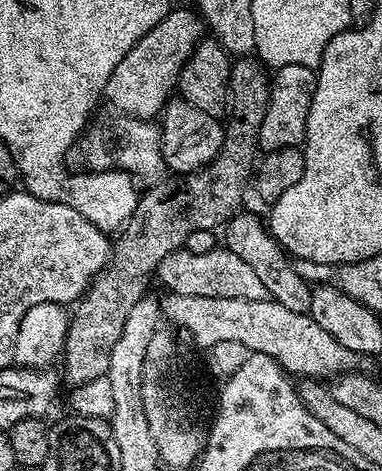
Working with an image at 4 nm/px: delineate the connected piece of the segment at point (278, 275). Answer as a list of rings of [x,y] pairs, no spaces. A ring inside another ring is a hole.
[[[242,210],[230,217],[224,231],[225,247],[229,248],[232,254],[240,254],[240,258],[244,258],[244,262],[248,262],[248,266],[252,266],[252,270],[260,274],[260,282],[264,282],[269,299],[280,306],[286,306],[288,310],[309,313],[311,285],[296,274],[287,253],[271,236],[269,227],[263,221],[261,224],[256,217],[249,216],[246,210]]]

